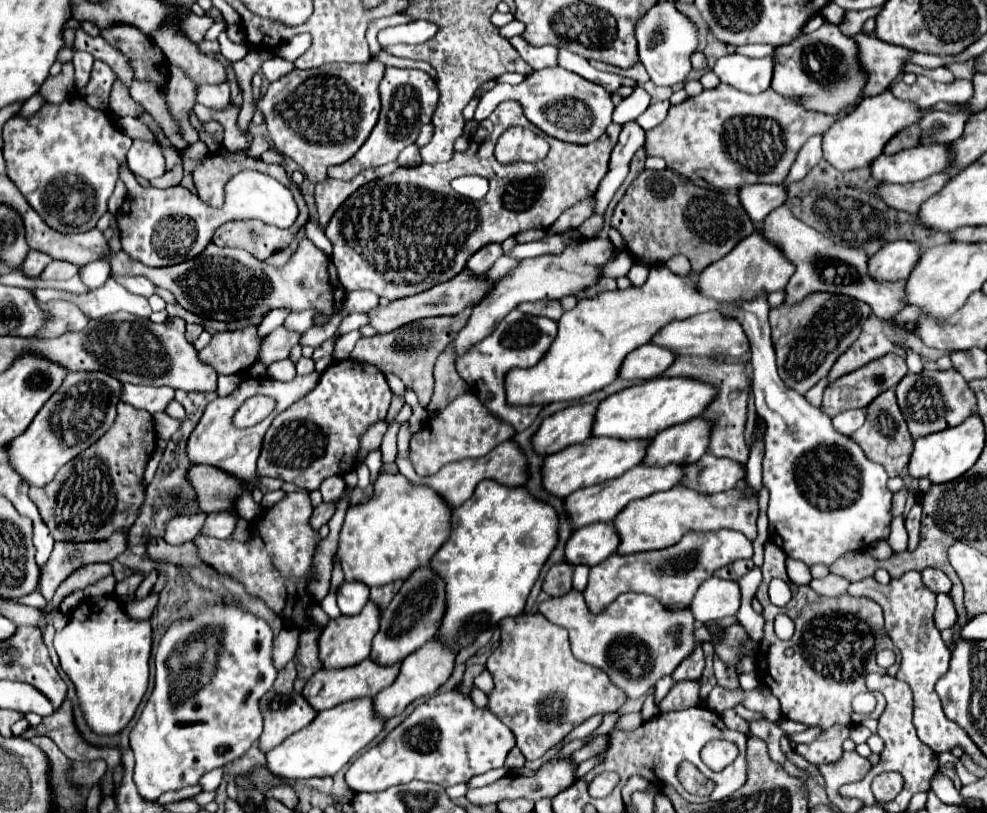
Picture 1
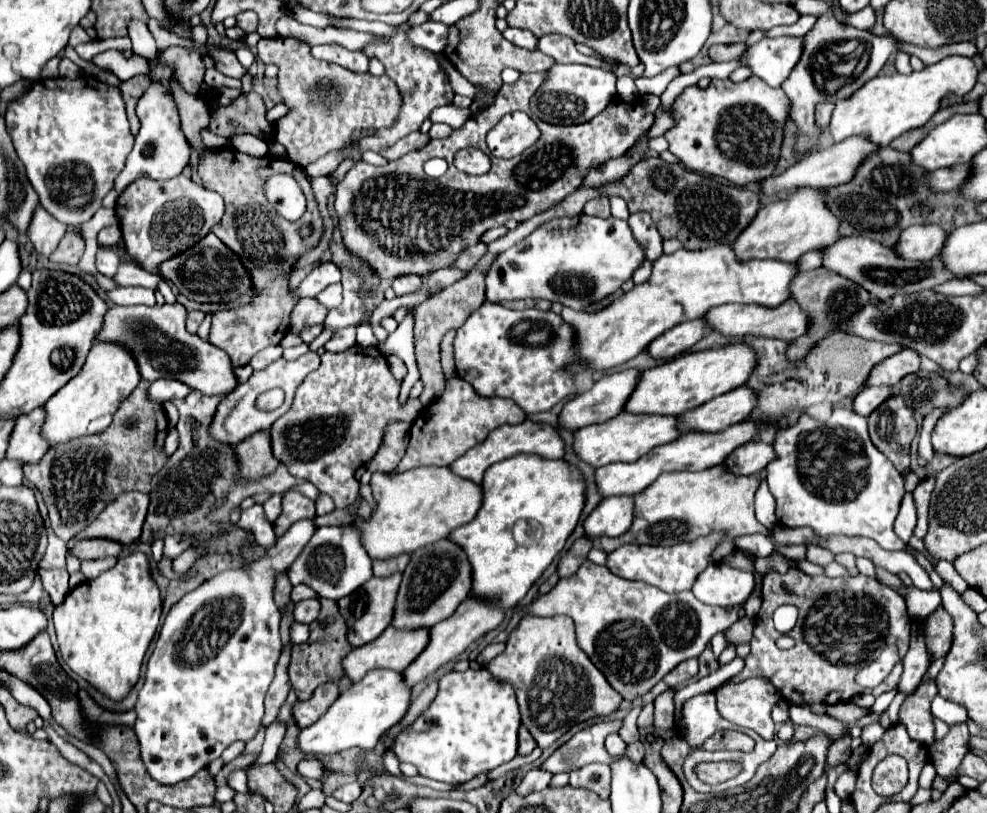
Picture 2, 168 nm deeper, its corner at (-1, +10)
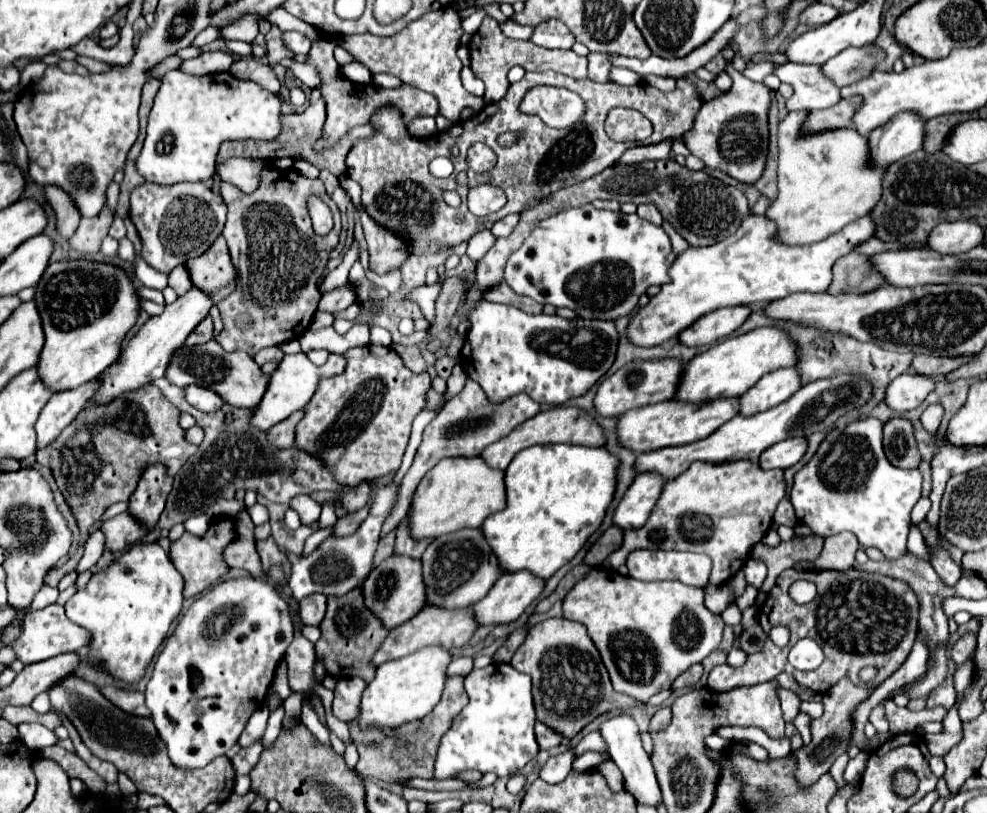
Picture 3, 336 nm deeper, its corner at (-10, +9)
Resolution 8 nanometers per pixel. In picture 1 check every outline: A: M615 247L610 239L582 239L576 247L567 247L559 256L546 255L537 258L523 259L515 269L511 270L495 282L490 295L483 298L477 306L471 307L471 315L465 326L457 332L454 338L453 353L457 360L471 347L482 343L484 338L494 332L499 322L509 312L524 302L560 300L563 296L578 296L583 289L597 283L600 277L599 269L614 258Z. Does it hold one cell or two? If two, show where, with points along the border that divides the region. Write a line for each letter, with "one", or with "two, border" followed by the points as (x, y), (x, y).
A: one

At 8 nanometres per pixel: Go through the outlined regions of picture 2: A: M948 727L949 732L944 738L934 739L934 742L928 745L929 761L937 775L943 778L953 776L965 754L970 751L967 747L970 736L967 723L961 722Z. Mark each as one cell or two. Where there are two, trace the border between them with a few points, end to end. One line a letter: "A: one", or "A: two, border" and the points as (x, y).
A: one

